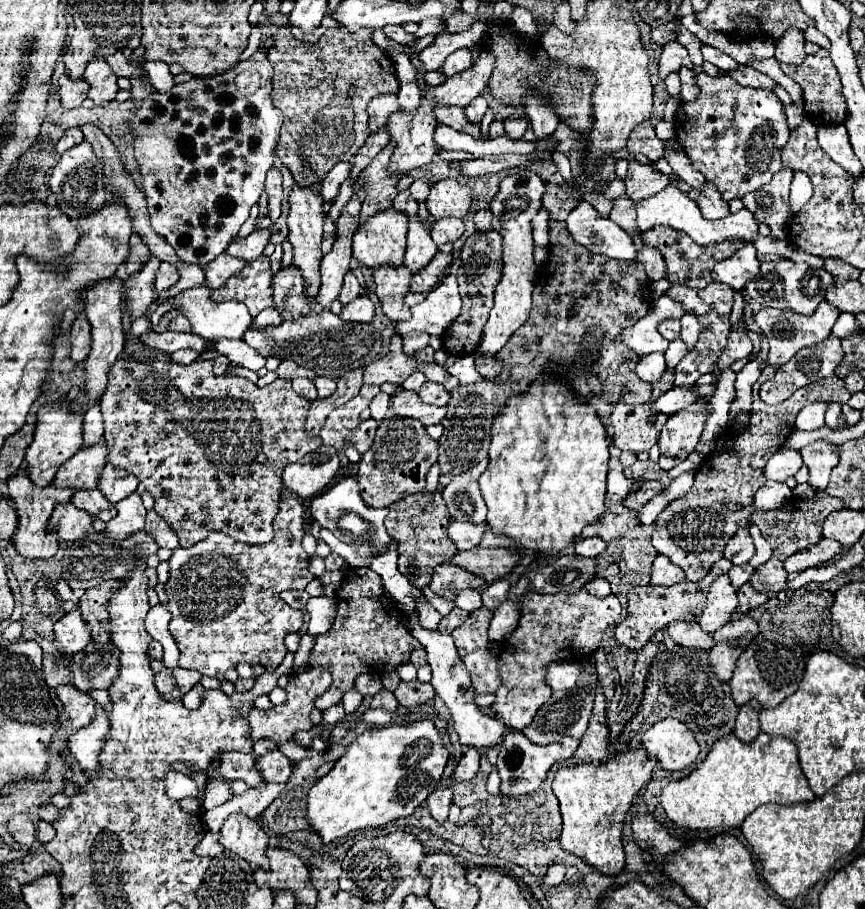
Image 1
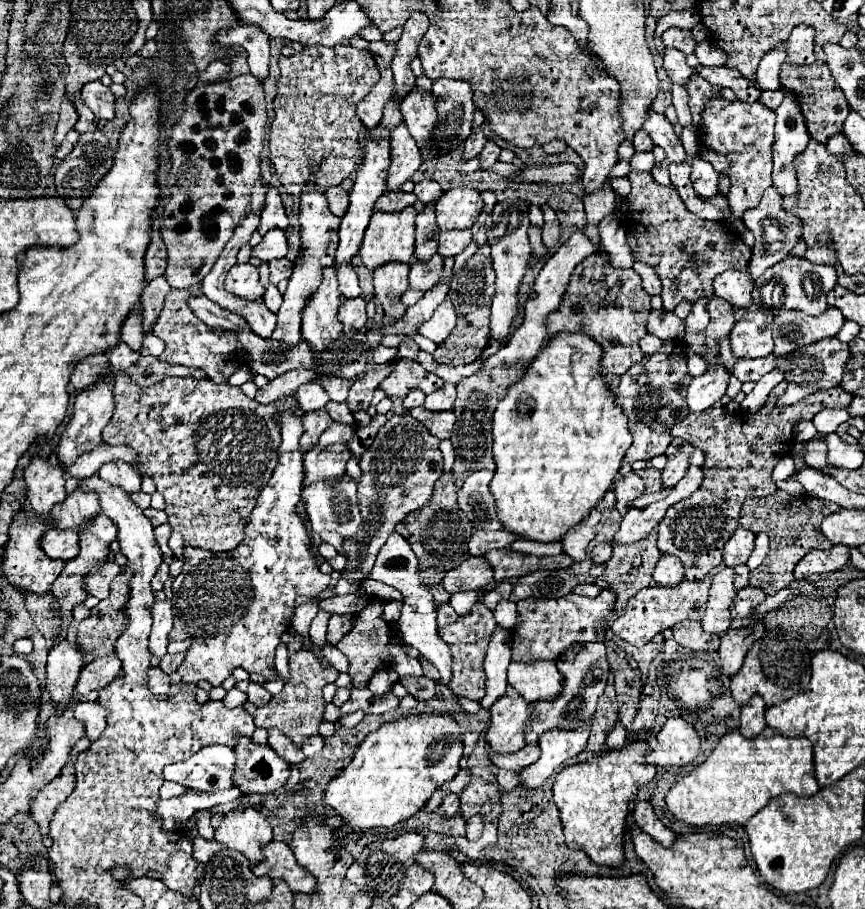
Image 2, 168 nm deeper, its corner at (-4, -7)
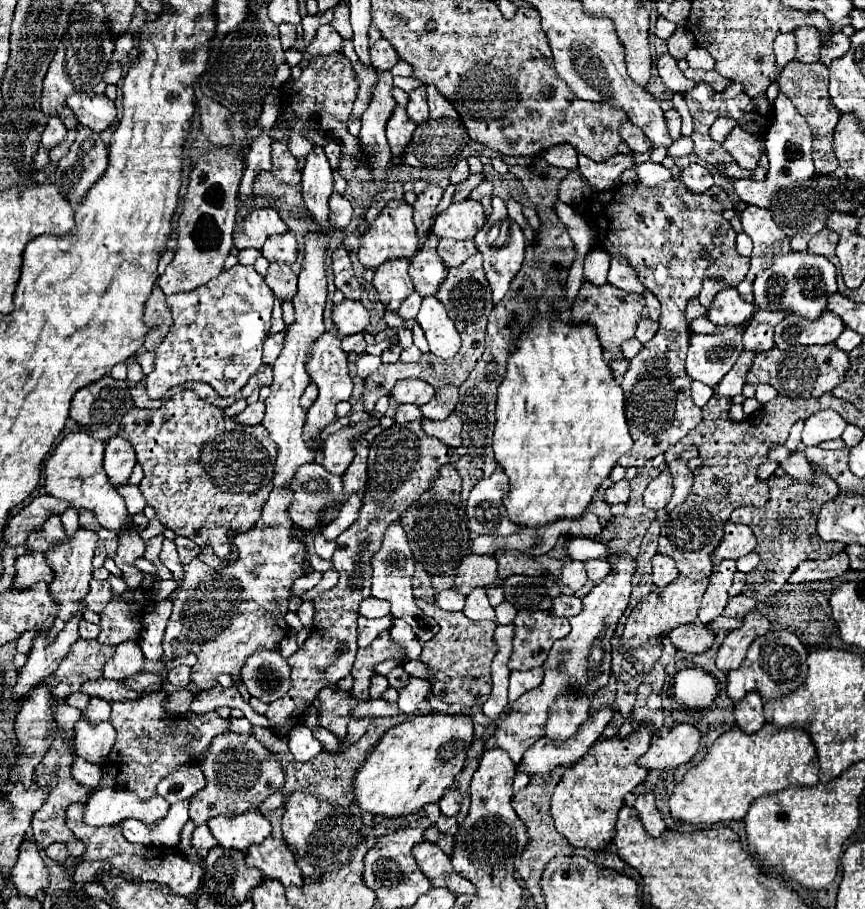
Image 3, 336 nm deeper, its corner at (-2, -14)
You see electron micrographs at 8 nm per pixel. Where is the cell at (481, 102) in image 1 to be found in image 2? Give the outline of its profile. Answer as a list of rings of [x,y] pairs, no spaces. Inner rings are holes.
[[[478,128],[478,130],[476,130],[474,134],[470,134],[470,138],[466,140],[466,144],[464,144],[464,152],[462,152],[462,160],[470,160],[470,158],[478,156],[478,154],[482,152],[484,144],[486,144],[486,138],[484,138],[482,130]]]

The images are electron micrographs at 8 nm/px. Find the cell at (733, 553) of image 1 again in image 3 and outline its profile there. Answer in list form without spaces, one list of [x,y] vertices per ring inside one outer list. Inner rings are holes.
[[[726,523],[724,537],[716,547],[716,551],[712,553],[712,563],[720,565],[724,559],[738,561],[740,557],[748,555],[754,547],[756,547],[756,537],[748,525]]]

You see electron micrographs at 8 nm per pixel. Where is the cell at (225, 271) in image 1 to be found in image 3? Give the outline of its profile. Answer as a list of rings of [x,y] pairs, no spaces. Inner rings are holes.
[[[238,263],[232,269],[223,270],[206,285],[196,287],[188,293],[170,295],[166,301],[172,311],[172,327],[155,352],[154,371],[146,377],[148,395],[152,399],[160,399],[170,387],[182,385],[186,381],[204,381],[212,385],[220,397],[228,397],[240,391],[250,375],[254,375],[256,369],[262,365],[262,341],[270,333],[274,295],[266,281],[254,271],[252,265]]]

